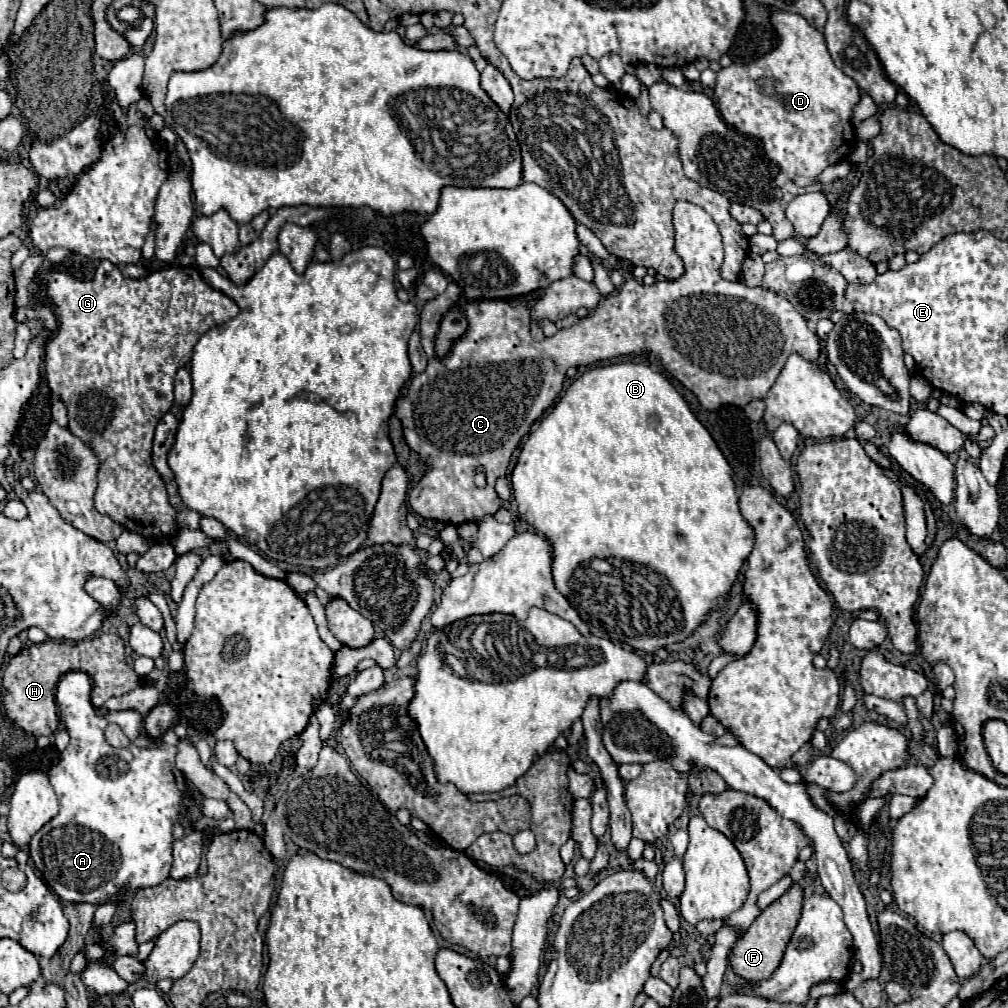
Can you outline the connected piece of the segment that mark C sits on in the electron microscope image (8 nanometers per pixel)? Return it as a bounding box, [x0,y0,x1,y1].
[395,201,821,527]

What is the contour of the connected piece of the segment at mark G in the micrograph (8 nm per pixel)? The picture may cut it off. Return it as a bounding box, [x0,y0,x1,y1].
[39,261,239,543]

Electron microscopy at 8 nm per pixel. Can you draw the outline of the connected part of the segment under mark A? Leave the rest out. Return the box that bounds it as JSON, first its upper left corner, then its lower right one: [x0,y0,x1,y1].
[29,671,185,905]

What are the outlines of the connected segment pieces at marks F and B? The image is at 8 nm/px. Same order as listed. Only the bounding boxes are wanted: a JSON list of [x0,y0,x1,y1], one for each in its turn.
[[729,883,803,983],[511,361,755,655]]

